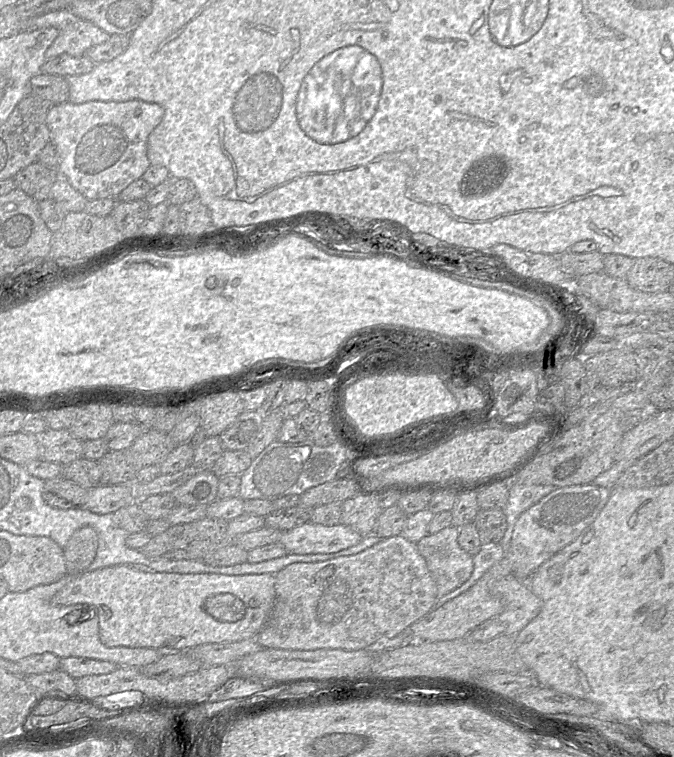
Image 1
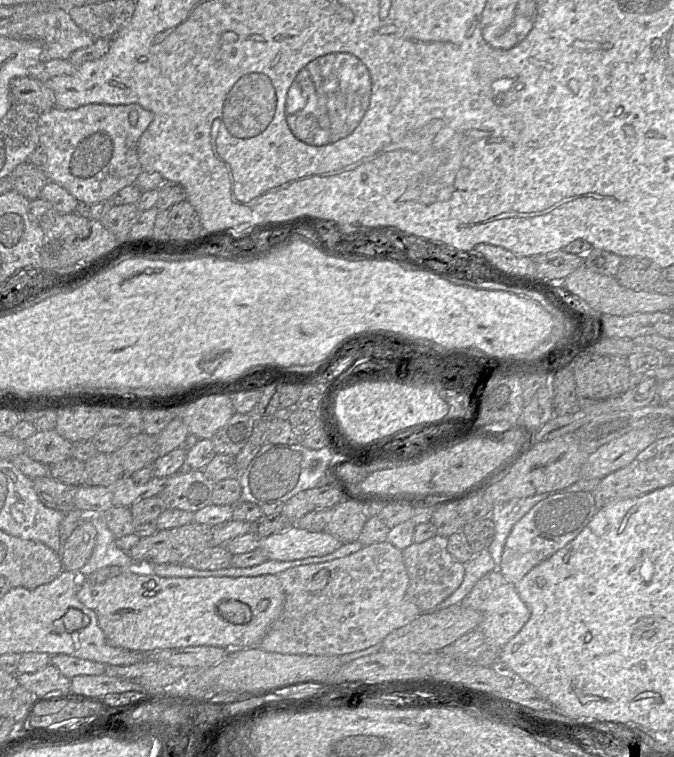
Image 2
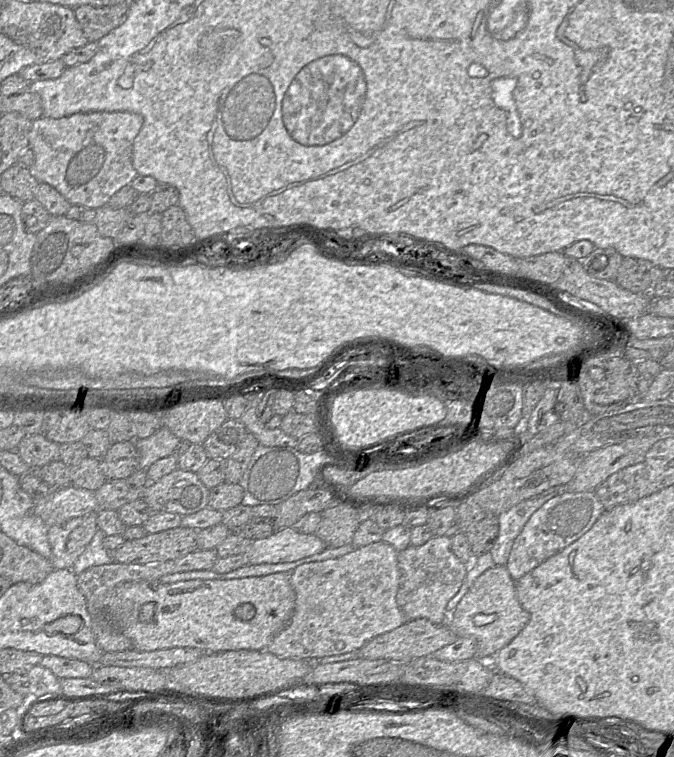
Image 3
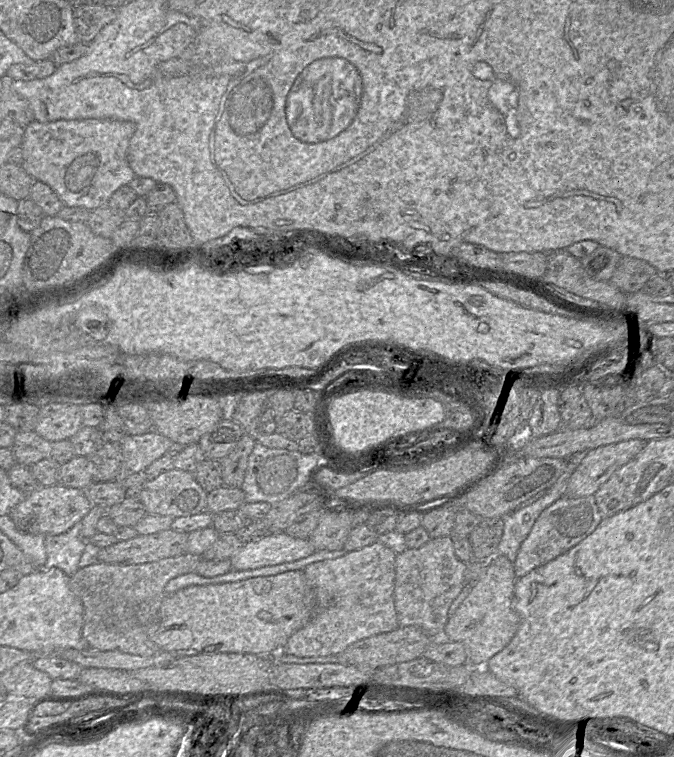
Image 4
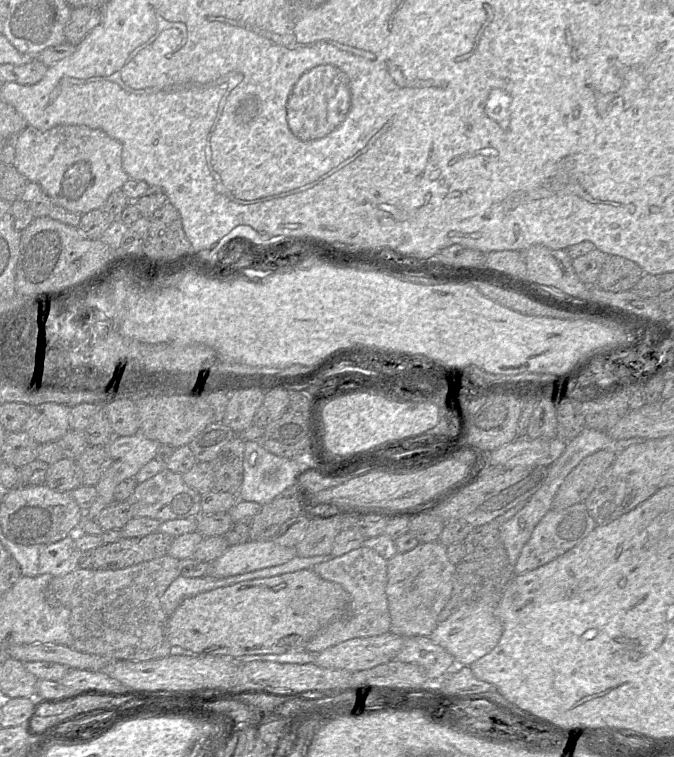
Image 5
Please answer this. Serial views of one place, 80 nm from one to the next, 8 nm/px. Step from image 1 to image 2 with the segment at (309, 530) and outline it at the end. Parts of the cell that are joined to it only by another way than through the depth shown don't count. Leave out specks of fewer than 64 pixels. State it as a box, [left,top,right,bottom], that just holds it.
[259,524,343,561]

